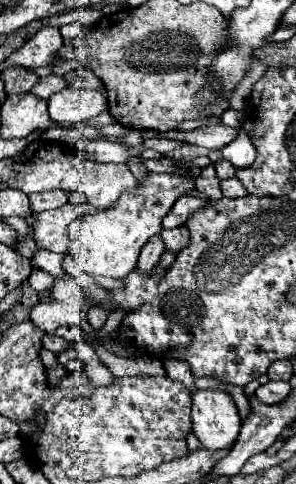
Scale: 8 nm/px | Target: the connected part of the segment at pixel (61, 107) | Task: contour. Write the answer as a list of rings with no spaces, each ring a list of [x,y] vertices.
[[[61,90],[49,98],[49,116],[55,122],[83,122],[107,110],[99,90]]]

